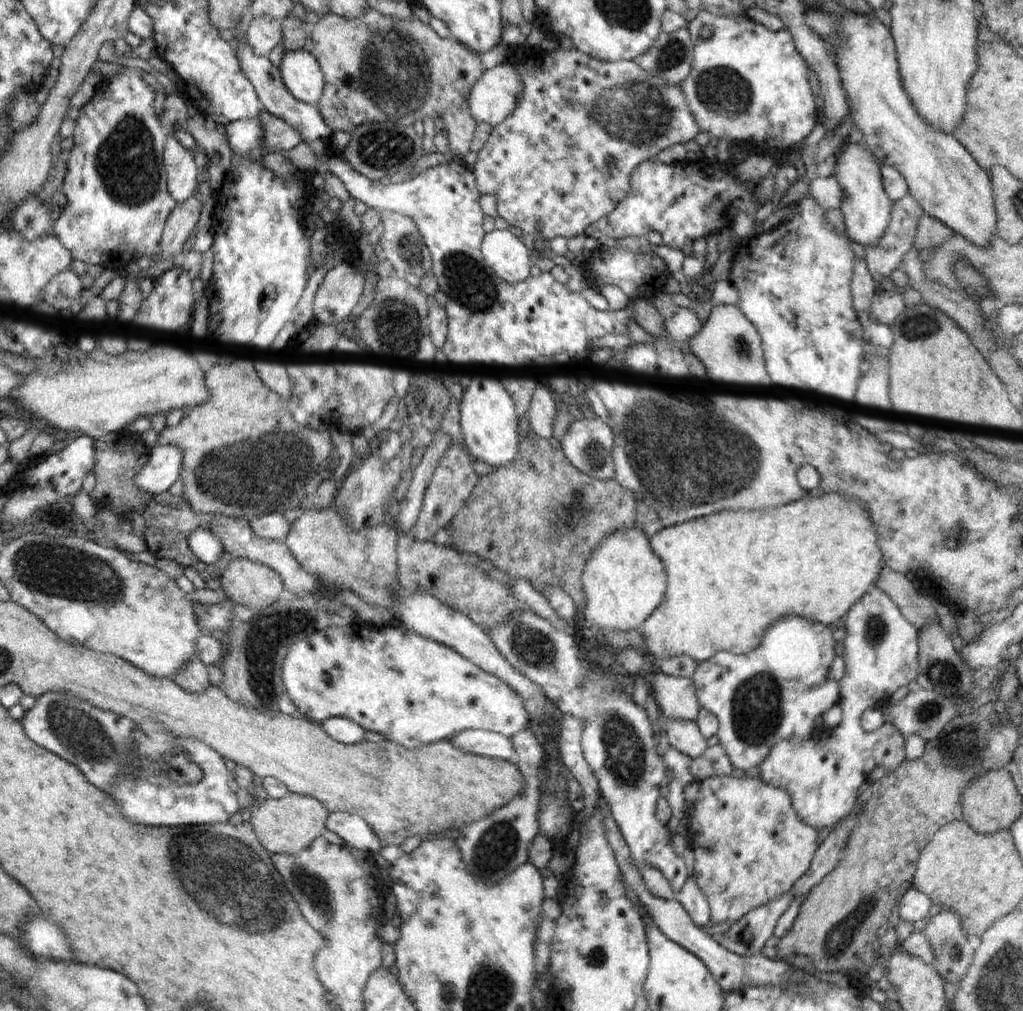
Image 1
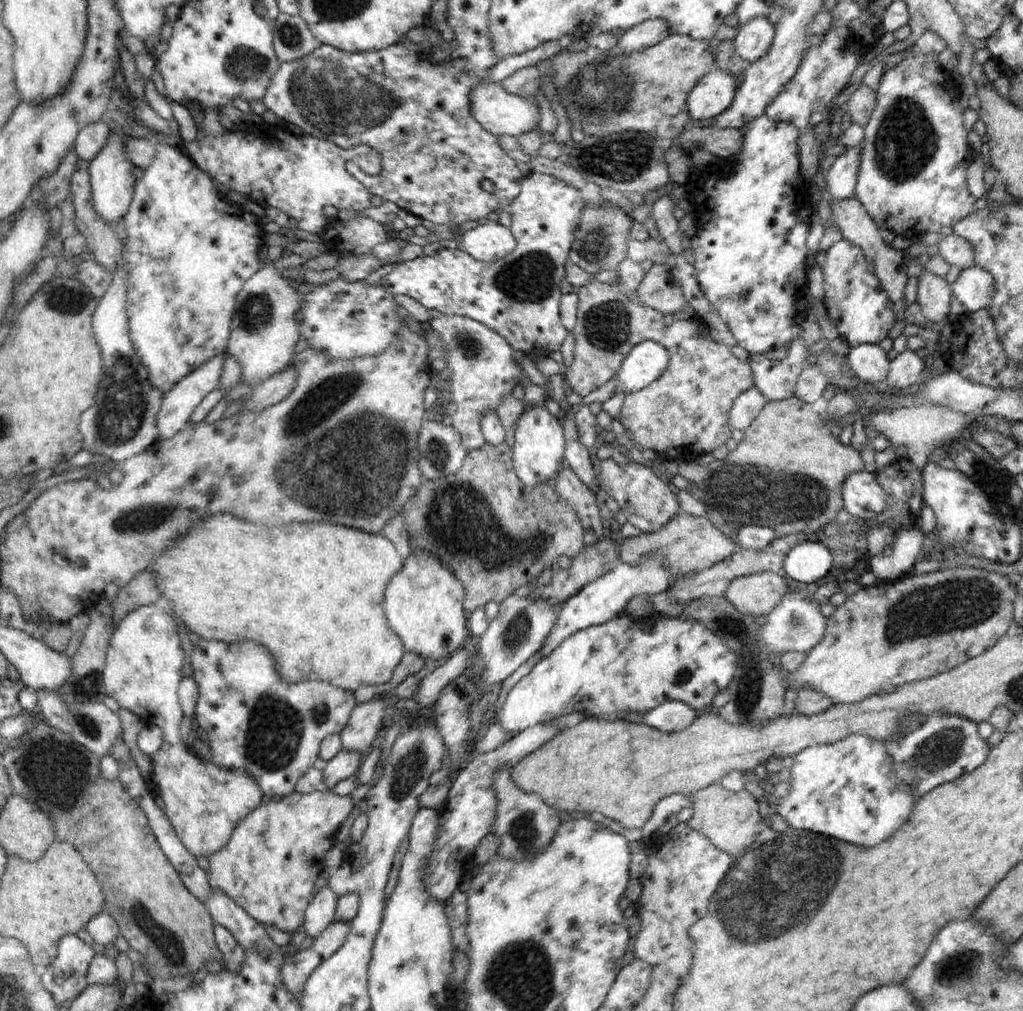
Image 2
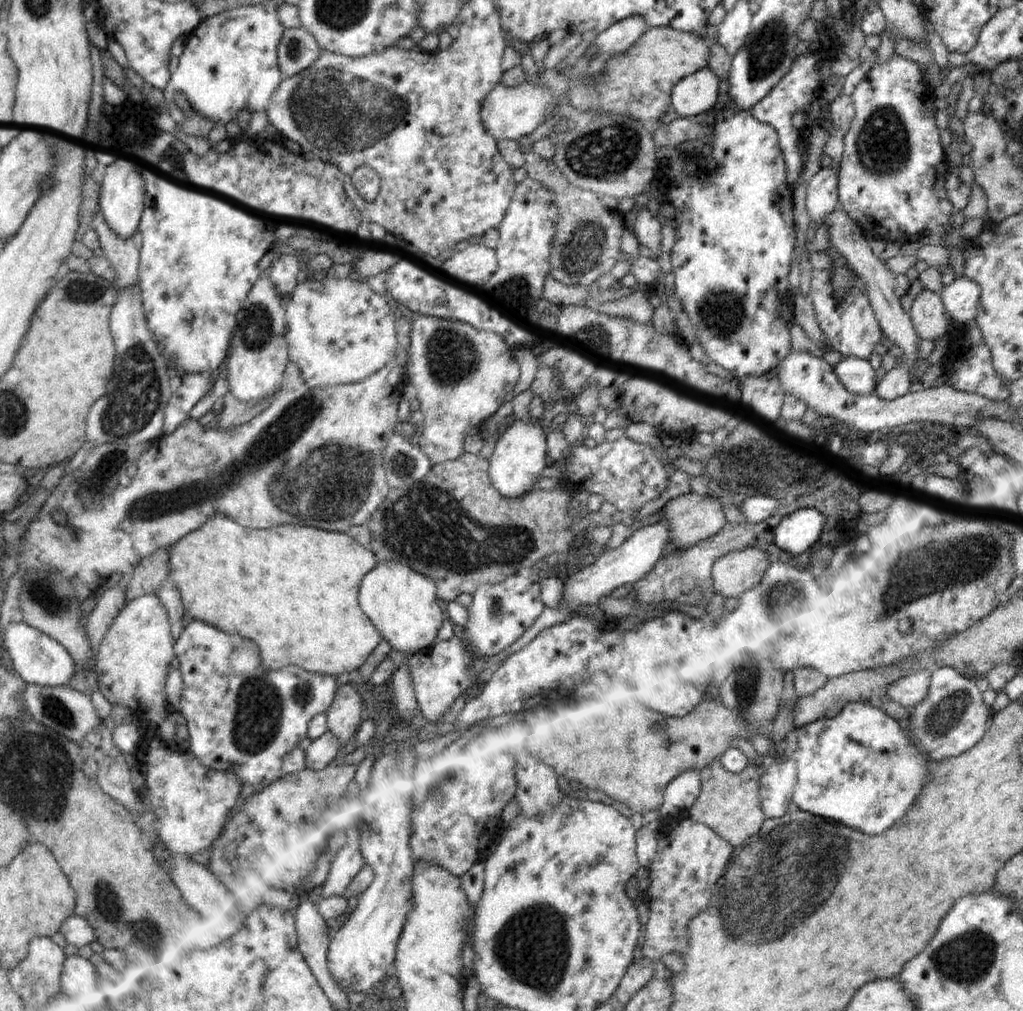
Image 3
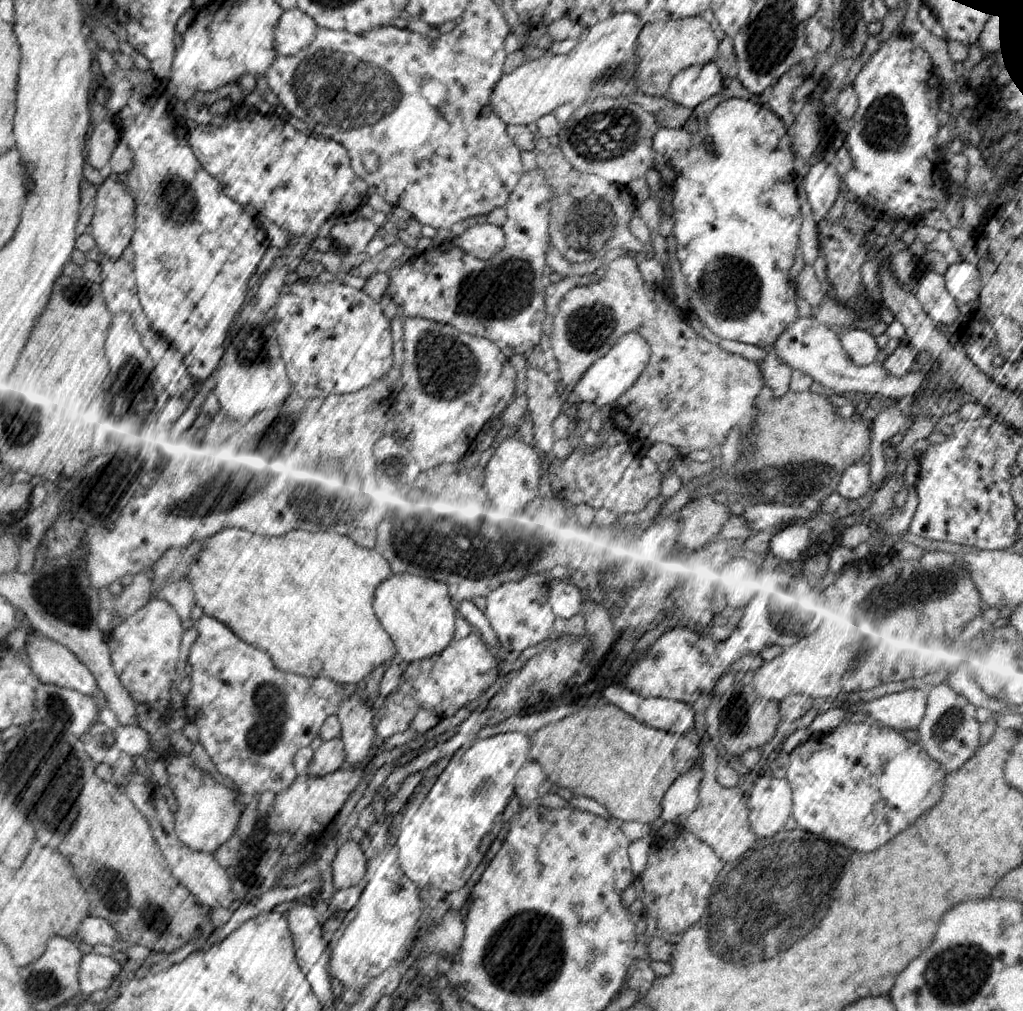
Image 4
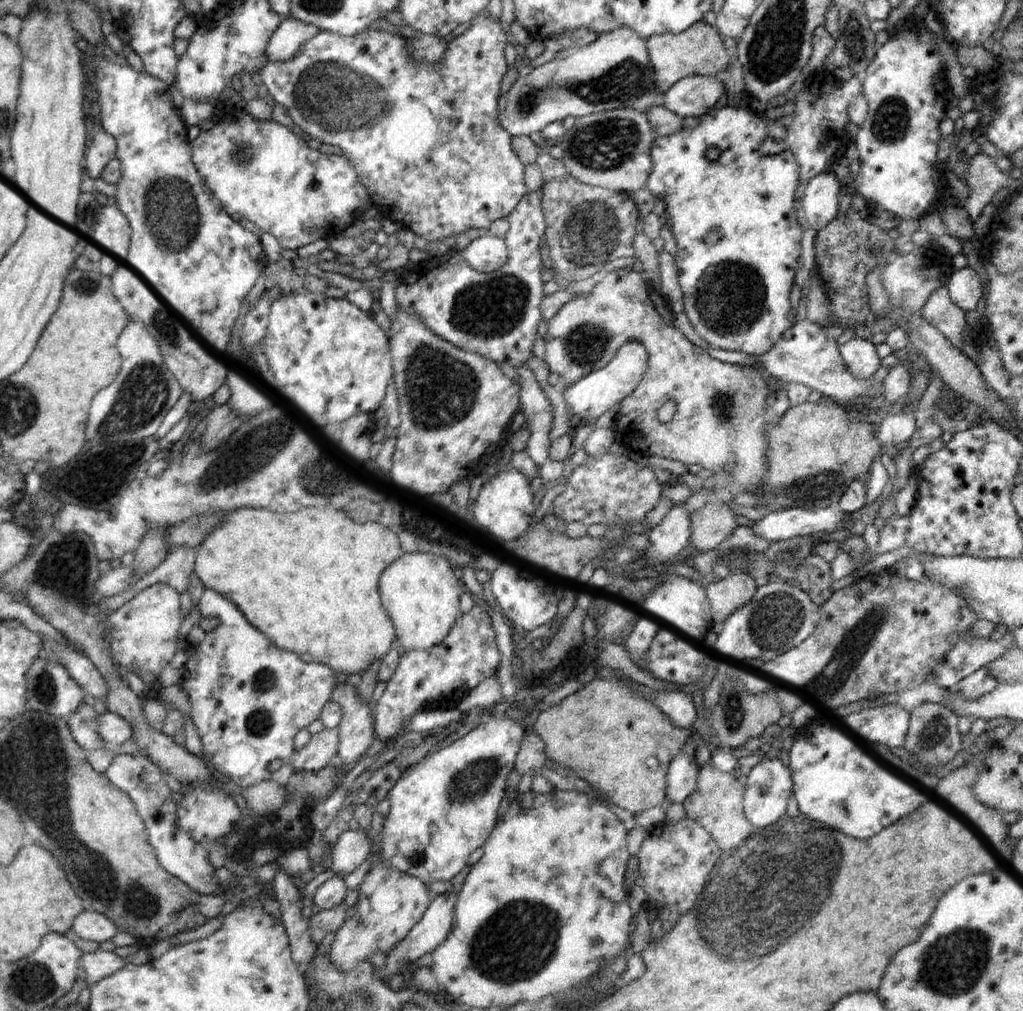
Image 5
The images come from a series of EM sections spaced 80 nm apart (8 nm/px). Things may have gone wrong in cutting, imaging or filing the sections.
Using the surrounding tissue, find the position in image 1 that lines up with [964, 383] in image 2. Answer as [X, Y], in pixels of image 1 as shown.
[56, 357]

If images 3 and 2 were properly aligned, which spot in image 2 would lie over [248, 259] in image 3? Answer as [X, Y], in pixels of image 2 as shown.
[239, 259]

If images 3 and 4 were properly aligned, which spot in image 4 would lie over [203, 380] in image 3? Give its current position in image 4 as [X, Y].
[199, 385]

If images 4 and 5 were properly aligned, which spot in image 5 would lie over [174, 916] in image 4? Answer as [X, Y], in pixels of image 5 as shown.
[168, 911]

